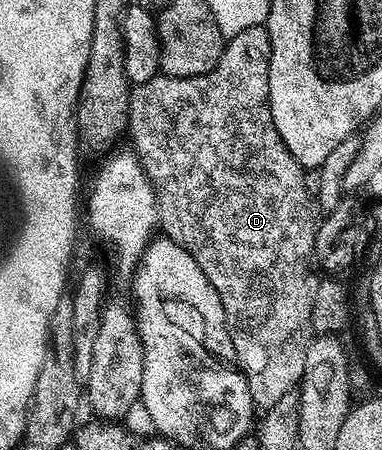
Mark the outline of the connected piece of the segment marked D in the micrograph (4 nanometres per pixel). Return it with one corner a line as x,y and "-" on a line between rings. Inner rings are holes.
260,24
260,25
259,25
259,26
251,26
251,27
250,27
250,28
248,28
248,29
247,29
247,30
243,30
243,31
242,31
242,32
241,32
241,33
239,33
239,34
235,34
235,35
234,35
234,36
230,36
230,37
228,37
228,40
227,40
227,43
226,43
226,45
225,45
225,49
224,49
224,50
223,50
223,54
222,54
222,55
221,55
221,57
220,57
220,58
219,58
219,62
218,62
218,63
217,63
217,65
215,65
215,67
213,67
213,69
212,69
212,70
211,70
211,71
210,71
210,72
208,72
208,74
199,74
199,75
198,75
198,76
188,76
188,77
187,77
187,78
179,78
179,77
178,77
178,76
167,76
167,75
164,75
164,74
158,74
158,75
157,75
157,76
156,76
156,77
155,77
155,78
151,78
151,79
150,79
150,80
148,80
148,81
147,81
147,82
143,82
143,83
142,83
142,84
134,84
134,85
132,85
132,88
131,88
131,91
130,91
130,94
129,94
129,127
128,127
128,129
127,129
127,140
130,140
130,142
131,142
131,143
133,143
133,144
130,144
130,145
131,145
131,150
132,150
132,151
133,151
133,152
134,152
134,153
136,153
136,155
137,155
137,157
138,157
138,158
139,158
139,162
140,162
140,163
141,163
141,165
142,165
142,166
143,166
143,170
144,170
144,171
145,171
145,173
146,173
146,174
147,174
147,178
148,178
148,179
149,179
149,181
150,181
150,182
151,182
151,186
152,186
152,187
153,187
153,193
154,193
154,194
155,194
155,198
156,198
156,199
157,199
157,218
158,218
158,221
159,221
159,228
160,228
160,231
161,231
161,232
162,232
162,233
164,233
164,235
166,235
166,236
168,236
168,237
169,237
169,239
170,239
170,240
174,240
174,242
175,242
175,243
177,243
177,244
178,244
178,245
179,245
179,246
183,246
183,250
187,250
187,254
191,254
191,258
195,258
195,262
199,262
199,270
203,270
203,274
207,274
207,282
211,282
211,286
215,286
215,294
219,294
219,302
223,302
223,314
224,314
224,315
225,315
225,325
227,325
227,326
228,326
228,327
229,327
229,333
230,333
230,334
231,334
231,346
235,346
235,354
236,354
236,355
237,355
237,362
236,362
236,367
238,367
238,368
240,368
240,370
241,370
241,373
242,373
242,374
243,374
243,375
244,375
244,376
245,376
245,377
246,377
246,378
247,378
247,386
248,386
248,387
249,387
249,389
250,389
250,390
251,390
251,398
252,398
252,399
253,399
253,403
254,403
254,405
256,405
256,407
257,407
257,408
258,408
258,409
261,409
261,410
264,410
264,409
266,409
266,408
270,408
270,407
271,407
271,406
275,406
275,402
279,402
279,398
283,398
283,394
287,394
287,393
288,393
288,392
292,392
292,391
294,391
294,389
296,389
296,388
297,388
297,387
298,387
298,385
299,385
299,384
300,384
300,382
301,382
301,376
302,376
302,375
303,375
303,374
304,374
304,362
305,362
305,361
306,361
306,359
307,359
307,348
308,348
308,344
309,344
309,342
310,342
310,340
312,340
312,338
314,338
314,336
315,336
315,333
314,333
314,330
313,330
313,323
312,323
312,322
311,322
311,306
312,306
312,305
313,305
313,289
314,289
314,287
315,287
315,284
314,284
314,281
312,281
312,282
311,282
311,281
309,281
309,264
310,264
310,268
311,268
311,261
312,261
312,260
313,260
313,259
314,259
314,255
313,255
313,247
314,247
314,246
315,246
315,238
316,238
316,237
317,237
317,225
318,225
318,223
319,223
319,220
318,220
318,217
316,217
316,218
315,218
315,217
313,217
313,212
314,212
314,213
315,213
315,200
314,200
314,197
313,197
313,196
312,196
312,195
309,195
309,193
308,193
308,192
307,192
307,189
306,189
306,187
305,187
305,185
304,185
304,184
303,184
303,176
304,176
304,174
305,174
305,171
306,171
306,169
304,169
304,168
302,168
302,166
301,166
301,164
300,164
300,163
299,163
299,162
297,162
297,161
296,161
296,160
295,160
295,158
294,158
294,157
293,157
293,155
292,155
292,154
291,154
291,150
287,150
287,146
286,146
286,145
285,145
285,143
284,143
284,142
283,142
283,138
279,138
279,130
275,130
275,122
274,122
274,121
273,121
273,119
272,119
272,118
271,118
271,106
270,106
270,105
269,105
269,67
270,67
270,66
271,66
271,38
270,38
270,37
269,37
269,31
268,31
268,30
267,30
267,29
265,29
265,25
264,25
264,24

